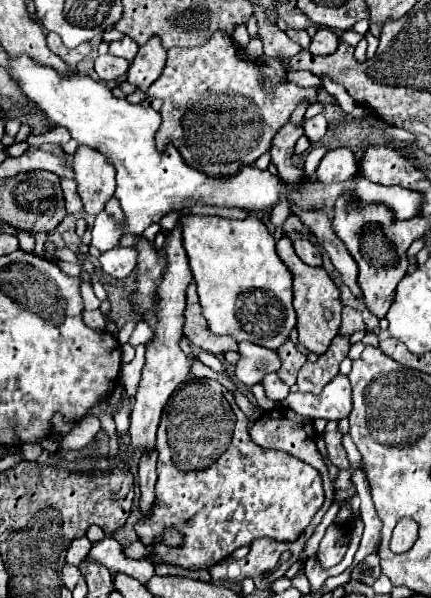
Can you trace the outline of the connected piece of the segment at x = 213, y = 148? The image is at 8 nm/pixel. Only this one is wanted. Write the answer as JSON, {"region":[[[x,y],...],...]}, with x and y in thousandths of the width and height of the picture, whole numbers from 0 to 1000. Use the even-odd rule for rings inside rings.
{"region":[[[506,50],[501,57],[492,57],[492,64],[459,80],[441,80],[441,84],[394,80],[376,127],[339,151],[348,164],[381,167],[381,177],[371,184],[376,207],[362,221],[362,247],[381,251],[390,241],[408,244],[408,251],[422,258],[436,278],[492,298],[552,291],[557,278],[580,278],[613,254],[622,254],[622,244],[631,244],[631,231],[668,204],[673,191],[701,167],[733,174],[742,157],[742,151],[729,144],[701,147],[668,134],[631,144],[631,151],[613,151],[608,140],[613,140],[608,110],[594,100],[552,97],[552,77],[543,74],[538,60],[520,50]]]}

